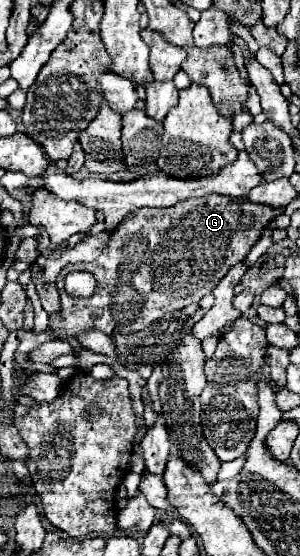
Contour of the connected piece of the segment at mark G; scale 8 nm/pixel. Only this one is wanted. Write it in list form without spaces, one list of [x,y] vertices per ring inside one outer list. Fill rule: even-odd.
[[[210,194],[202,198],[190,198],[182,200],[180,204],[174,204],[172,208],[140,208],[126,216],[120,226],[112,232],[112,238],[108,242],[108,248],[90,264],[68,264],[62,268],[56,288],[60,292],[60,310],[50,314],[50,324],[42,332],[28,332],[20,346],[18,346],[18,356],[16,356],[16,366],[18,374],[24,374],[24,364],[30,364],[30,352],[38,348],[40,344],[48,340],[62,340],[66,338],[76,338],[80,332],[88,330],[100,330],[104,334],[132,334],[138,330],[144,330],[150,326],[154,320],[164,318],[166,314],[186,308],[194,302],[200,302],[204,294],[212,292],[214,286],[226,276],[228,268],[232,264],[238,264],[240,260],[246,258],[250,248],[258,242],[262,236],[264,228],[270,224],[272,218],[276,218],[282,210],[268,208],[264,204],[252,204],[252,202],[230,202],[226,196]],[[74,270],[84,270],[94,274],[98,286],[92,298],[88,300],[74,300],[66,294],[64,290],[64,276]]]

